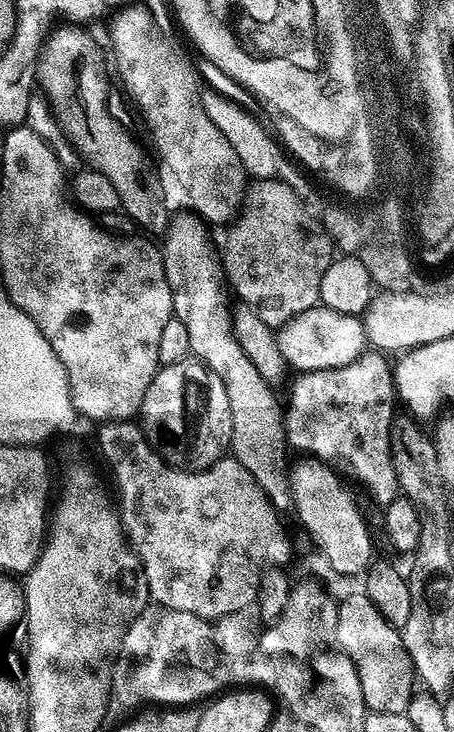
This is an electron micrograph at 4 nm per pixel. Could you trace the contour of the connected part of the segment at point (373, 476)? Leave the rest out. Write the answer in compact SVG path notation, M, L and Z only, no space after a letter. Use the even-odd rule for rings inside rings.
M366 350L356 360L337 368L301 372L292 384L292 397L286 408L286 440L289 445L301 448L301 453L311 454L325 462L345 464L356 480L368 487L368 492L387 506L395 500L400 487L394 474L390 454L390 433L392 432L392 400L394 402L394 368L389 357L379 350Z

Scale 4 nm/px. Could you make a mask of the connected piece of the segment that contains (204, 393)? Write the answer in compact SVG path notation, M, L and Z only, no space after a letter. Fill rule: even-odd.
M195 358L165 364L157 371L142 398L138 428L147 447L167 467L182 472L206 470L225 455L232 442L226 388Z

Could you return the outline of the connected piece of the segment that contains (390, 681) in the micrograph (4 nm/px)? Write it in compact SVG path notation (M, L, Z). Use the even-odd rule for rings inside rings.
M356 590L353 596L348 596L343 601L342 599L337 603L338 610L338 630L336 631L336 643L346 655L350 658L350 662L354 662L354 670L358 670L358 682L362 682L362 698L364 699L364 706L368 712L385 712L386 714L398 714L399 712L407 713L410 702L414 695L414 689L418 684L418 677L416 669L412 667L412 659L404 645L403 635L394 626L390 626L390 622L386 622L386 618L382 618L382 614L378 614L378 606L374 606L374 602L370 602L370 598L364 595L363 591Z

